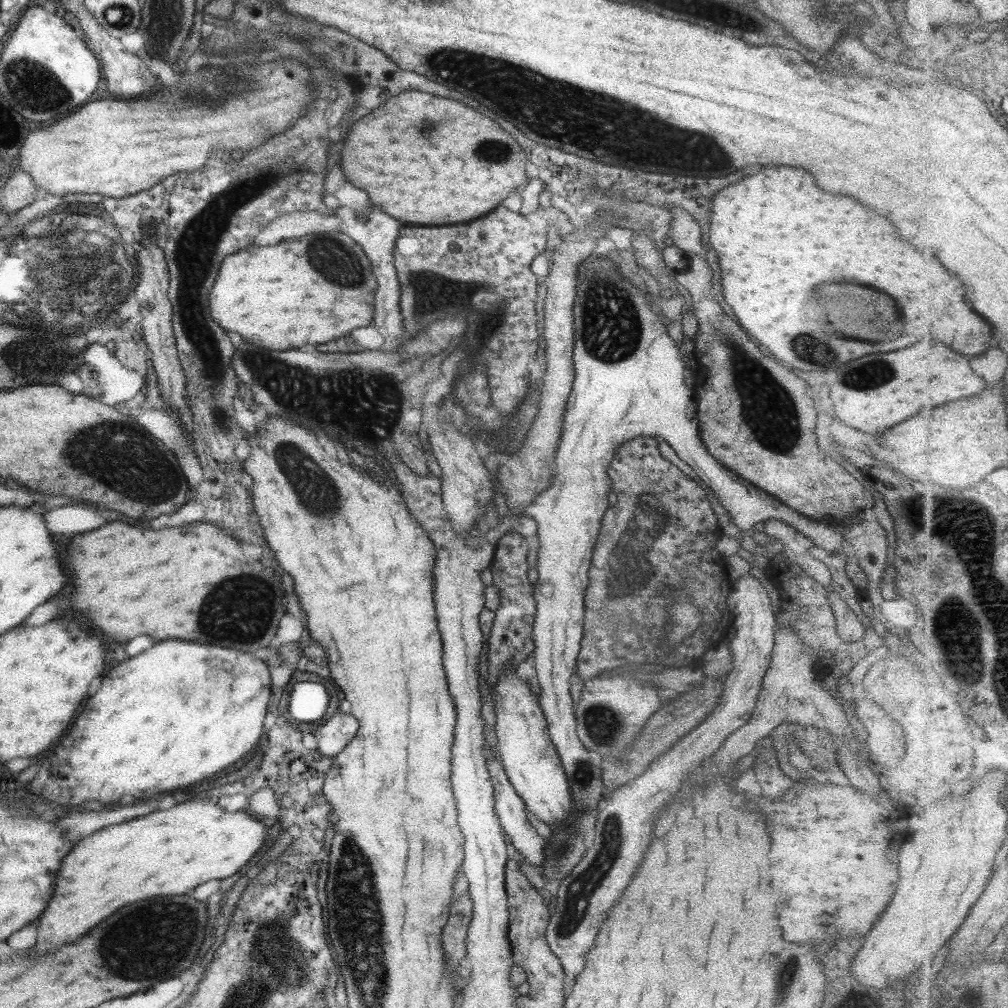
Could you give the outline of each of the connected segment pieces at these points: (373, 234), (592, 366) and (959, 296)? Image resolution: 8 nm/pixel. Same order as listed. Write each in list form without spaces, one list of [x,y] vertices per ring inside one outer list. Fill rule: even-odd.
[[[343,206],[334,210],[334,216],[341,218],[339,210],[343,208],[345,212],[345,224],[340,224],[341,233],[346,234],[349,238],[353,239],[360,247],[365,256],[369,258],[371,262],[371,268],[373,268],[373,276],[375,276],[375,300],[373,300],[373,322],[377,332],[383,337],[383,344],[380,346],[382,351],[396,351],[400,344],[403,342],[403,338],[400,337],[401,329],[400,322],[402,318],[400,315],[400,308],[397,301],[400,298],[399,282],[396,277],[396,270],[394,267],[393,258],[393,244],[399,236],[399,226],[401,222],[399,220],[393,220],[391,216],[383,214],[383,212],[371,212],[367,210],[365,206]]]
[[[590,255],[585,257],[579,268],[583,272],[576,272],[577,288],[572,304],[572,319],[574,343],[572,348],[572,365],[574,377],[571,392],[567,397],[563,416],[562,430],[559,444],[554,452],[555,478],[553,483],[543,491],[534,495],[534,499],[522,508],[520,514],[532,518],[536,522],[538,548],[536,551],[536,583],[533,585],[533,596],[536,604],[532,634],[533,668],[536,672],[540,693],[538,705],[542,709],[547,726],[548,737],[553,743],[560,758],[565,776],[567,777],[572,800],[572,812],[566,816],[566,822],[549,826],[553,835],[551,840],[544,843],[544,863],[540,870],[541,876],[547,882],[569,876],[571,869],[581,860],[585,852],[583,834],[593,828],[596,821],[597,802],[601,798],[602,778],[600,769],[589,762],[588,750],[579,742],[576,735],[576,722],[573,714],[573,700],[569,696],[569,677],[574,672],[580,640],[583,634],[584,592],[588,585],[588,570],[597,540],[600,520],[609,506],[607,494],[612,488],[612,482],[607,476],[608,466],[613,461],[616,448],[639,436],[659,436],[663,442],[671,447],[679,460],[685,462],[693,472],[717,496],[718,502],[726,510],[731,521],[740,528],[745,535],[745,545],[749,544],[748,537],[763,521],[767,519],[782,520],[788,523],[803,537],[819,548],[836,553],[841,550],[842,537],[837,526],[819,520],[807,519],[788,506],[773,499],[765,491],[757,489],[747,481],[741,481],[734,472],[718,464],[706,451],[701,442],[696,422],[696,402],[693,388],[683,383],[683,372],[686,367],[679,359],[679,351],[675,342],[667,335],[666,326],[659,315],[648,305],[646,298],[631,286],[629,280],[621,278],[617,272],[618,266],[611,259]]]
[[[765,166],[757,174],[745,176],[739,182],[729,184],[712,198],[708,217],[708,243],[711,250],[715,250],[717,254],[717,264],[721,272],[719,284],[724,301],[747,333],[759,340],[763,346],[767,346],[775,358],[783,360],[793,368],[799,368],[803,372],[825,372],[827,368],[839,368],[865,354],[891,352],[905,348],[919,338],[937,336],[951,348],[957,348],[957,352],[961,354],[981,354],[995,346],[993,326],[965,302],[963,284],[957,278],[949,276],[947,268],[937,260],[935,254],[925,256],[909,248],[909,244],[899,240],[895,228],[885,218],[861,208],[853,198],[823,194],[813,184],[813,176],[801,168]],[[841,280],[873,286],[889,294],[899,304],[901,314],[905,318],[905,332],[911,336],[899,336],[891,342],[857,342],[841,340],[841,330],[835,330],[835,336],[831,338],[831,348],[821,342],[823,338],[793,340],[797,336],[809,336],[807,328],[797,326],[803,326],[801,322],[805,322],[801,308],[805,300],[813,296],[813,288],[821,282]]]

